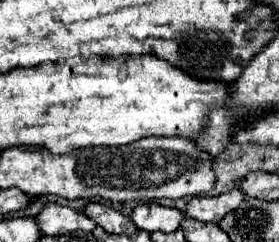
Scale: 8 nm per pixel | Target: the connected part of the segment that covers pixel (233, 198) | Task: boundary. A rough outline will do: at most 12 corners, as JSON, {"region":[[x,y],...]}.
{"region":[[238,188],[220,196],[196,196],[186,216],[218,222],[238,208],[244,194]]}

